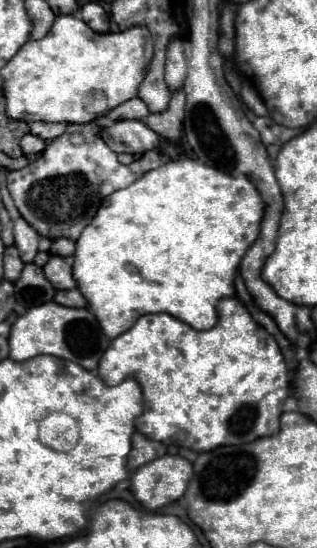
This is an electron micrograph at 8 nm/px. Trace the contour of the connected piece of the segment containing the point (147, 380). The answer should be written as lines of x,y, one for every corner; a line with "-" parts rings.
226,297
220,301
218,305
218,315
220,315
220,321
214,329
210,331
194,331
192,327
188,327
186,323
178,321
176,317
168,315
168,313
160,313
160,315
142,315
126,333
118,335
116,339
110,341
110,347
106,349
106,353
102,355
100,363
98,363
98,377
114,387
118,383
122,383
124,379
136,379
142,387
142,393
144,393
144,413
140,417
136,417
136,429
146,435
148,439
152,441
160,441
164,445
176,445
176,447
190,447
194,451
210,451
214,447
220,447
220,445
244,445
244,443
250,443
254,439
260,439
260,437
268,437
268,435
276,435
278,433
278,427
280,427
280,413
282,413
282,405
290,393
290,377
288,377
288,367
284,363
284,357
282,357
282,351
276,343
276,339
266,333
266,329
262,329
248,313
248,309
234,297

